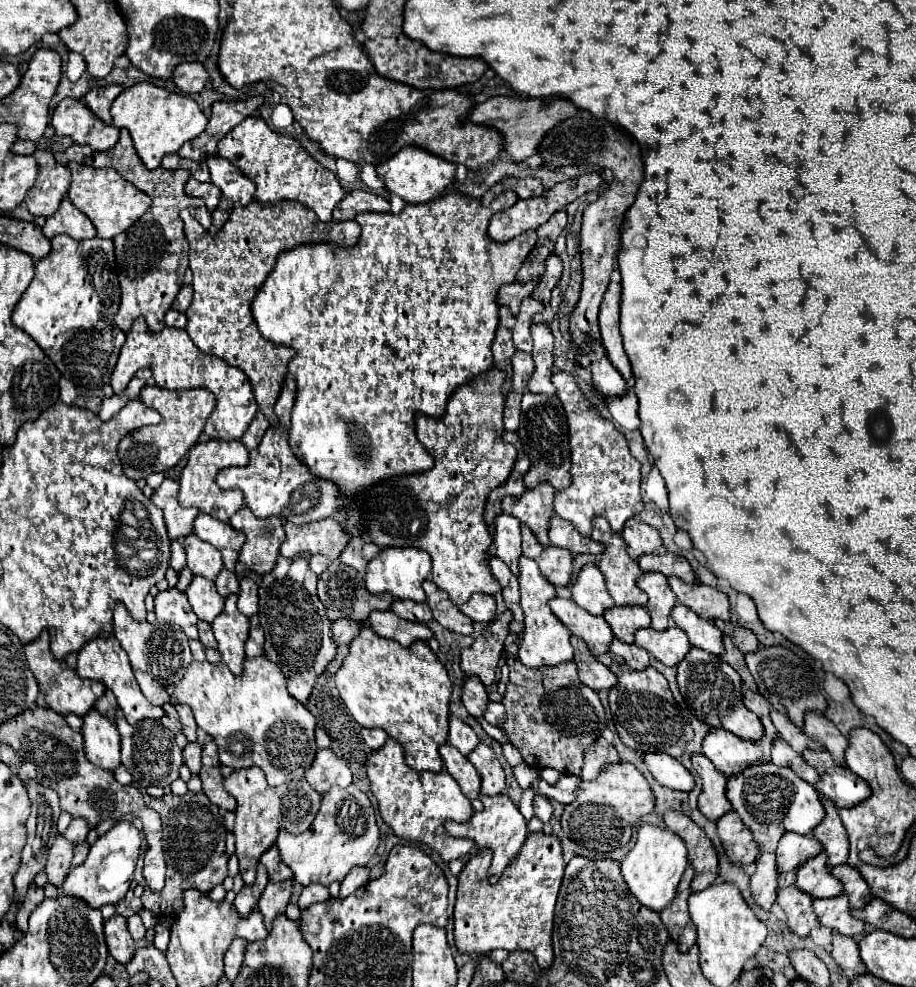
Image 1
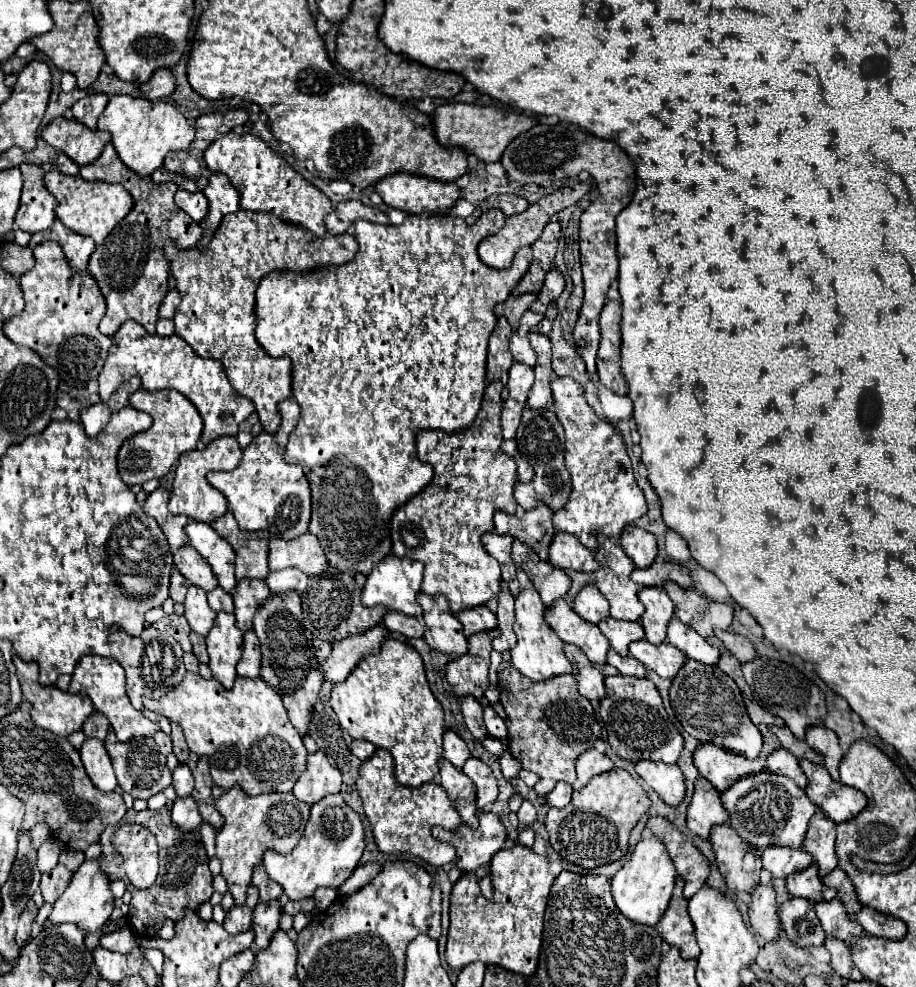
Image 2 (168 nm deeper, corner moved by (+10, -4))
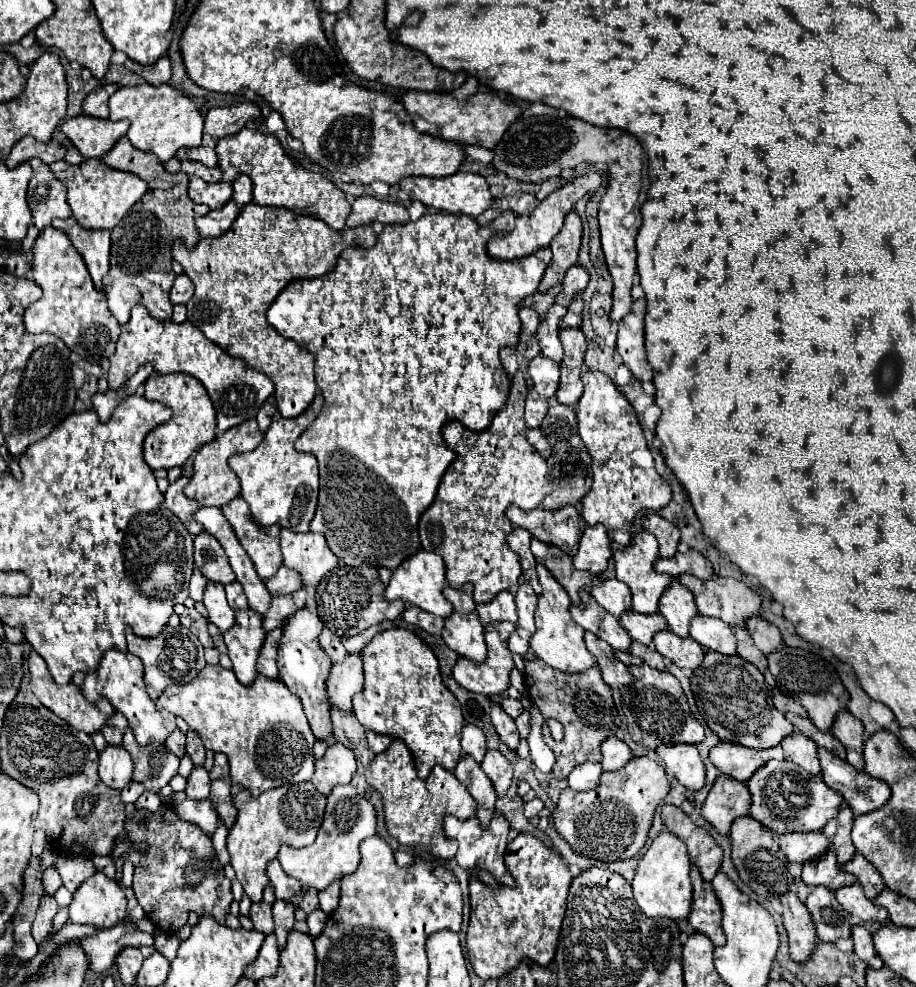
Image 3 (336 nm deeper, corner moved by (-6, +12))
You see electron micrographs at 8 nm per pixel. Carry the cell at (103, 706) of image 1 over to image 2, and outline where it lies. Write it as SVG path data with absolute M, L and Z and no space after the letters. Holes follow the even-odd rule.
M96 710L96 712L92 712L92 714L88 716L88 720L84 722L84 728L82 728L82 730L84 730L86 736L92 736L92 738L100 738L100 740L104 740L108 728L110 728L108 718L104 718L104 714L100 714L100 712Z

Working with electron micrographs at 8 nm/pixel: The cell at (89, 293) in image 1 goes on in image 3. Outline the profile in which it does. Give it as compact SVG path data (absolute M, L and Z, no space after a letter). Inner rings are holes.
M48 226L44 228L32 248L34 282L44 290L44 296L30 304L24 312L24 326L32 334L54 334L72 352L80 354L90 364L100 364L110 358L118 342L122 326L110 314L104 292L96 292L88 268L64 232Z

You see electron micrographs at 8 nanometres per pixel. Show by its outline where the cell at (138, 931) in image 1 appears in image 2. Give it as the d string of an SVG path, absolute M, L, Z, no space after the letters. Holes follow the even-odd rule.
M124 926L108 936L104 936L100 940L100 946L108 948L108 950L114 950L114 952L122 952L122 954L128 954L132 948L138 946L138 936L132 932L130 926Z

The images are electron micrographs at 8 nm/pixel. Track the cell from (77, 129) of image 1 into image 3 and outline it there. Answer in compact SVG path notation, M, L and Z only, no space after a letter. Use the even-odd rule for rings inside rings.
M80 114L76 118L66 118L60 128L84 158L102 158L122 136L126 136L128 126L128 120L112 122Z

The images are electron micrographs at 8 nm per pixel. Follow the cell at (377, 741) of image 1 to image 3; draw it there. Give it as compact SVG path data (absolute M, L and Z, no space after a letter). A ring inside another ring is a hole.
M366 732L366 740L368 740L368 744L370 744L370 748L372 748L372 752L374 752L374 754L384 752L384 750L390 746L390 742L392 742L392 738L390 738L390 736L374 734L374 732Z

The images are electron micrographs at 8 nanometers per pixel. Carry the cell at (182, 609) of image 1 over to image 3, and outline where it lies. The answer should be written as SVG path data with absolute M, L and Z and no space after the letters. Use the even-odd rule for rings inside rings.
M192 608L192 610L188 610L188 614L186 616L182 616L180 618L180 622L182 622L182 626L186 626L192 634L196 634L198 636L198 640L202 642L202 646L204 648L212 648L214 644L212 644L212 638L210 638L210 634L208 634L208 628L206 628L206 618L202 618L200 614L198 614L198 610L196 608Z

